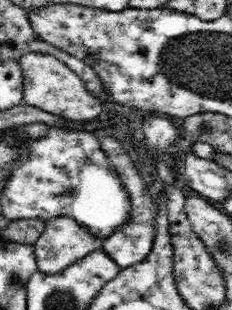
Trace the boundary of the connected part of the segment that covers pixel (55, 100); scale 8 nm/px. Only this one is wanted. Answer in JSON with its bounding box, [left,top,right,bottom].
[19,52,103,121]

